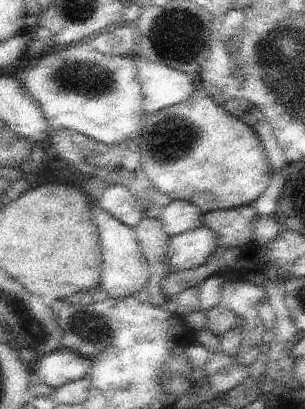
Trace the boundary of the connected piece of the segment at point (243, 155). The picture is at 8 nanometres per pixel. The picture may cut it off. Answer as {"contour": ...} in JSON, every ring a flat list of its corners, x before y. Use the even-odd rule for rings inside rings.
{"contour":[[199,77,195,79,195,84,195,92,188,99,162,108,146,118,145,128,137,138,141,166,157,190,172,200,183,199,194,204,203,214,250,205,267,190,272,177,265,147,248,124,235,118,207,94],[149,124,153,124,151,132,147,128]]}

